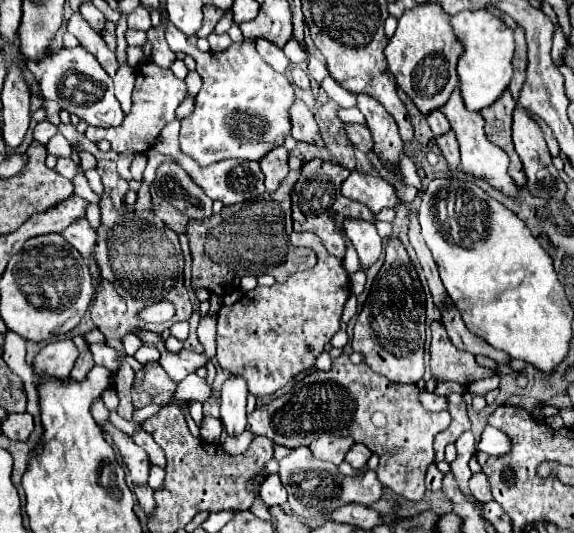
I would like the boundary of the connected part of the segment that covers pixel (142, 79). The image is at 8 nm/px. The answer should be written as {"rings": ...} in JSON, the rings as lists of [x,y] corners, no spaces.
{"rings":[[[141,62],[137,66],[137,80],[135,80],[135,88],[133,88],[133,108],[131,112],[125,116],[125,120],[115,126],[115,128],[93,128],[89,126],[85,130],[85,136],[91,142],[99,142],[99,140],[109,140],[111,148],[115,152],[147,152],[155,140],[159,138],[161,130],[175,120],[175,110],[179,108],[179,104],[185,100],[187,96],[187,84],[185,80],[175,78],[175,74],[171,70],[159,68],[157,64],[149,64],[149,62]]]}

